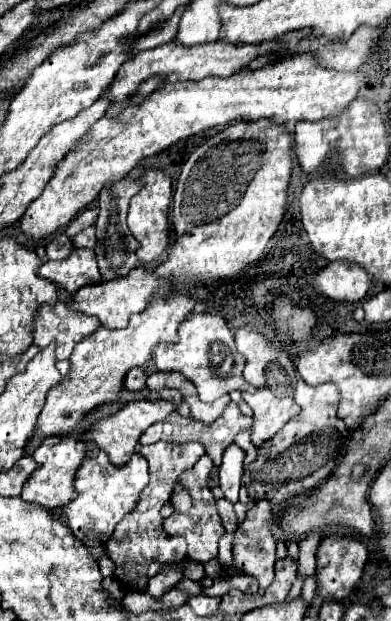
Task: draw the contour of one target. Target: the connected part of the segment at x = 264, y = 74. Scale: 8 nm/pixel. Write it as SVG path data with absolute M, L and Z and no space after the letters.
M312 52L296 54L294 58L284 58L276 64L270 64L262 70L256 72L242 72L242 74L232 74L228 78L202 78L198 82L192 80L178 80L178 82L168 82L144 106L136 106L132 110L132 118L128 118L128 126L112 126L112 122L104 122L100 118L90 130L92 130L92 142L88 146L80 146L80 150L70 150L56 166L54 176L46 184L44 192L28 206L26 214L20 220L20 228L24 234L28 234L34 240L44 240L52 236L58 228L66 226L80 210L84 210L104 186L122 180L142 158L158 154L166 150L168 146L176 144L178 140L184 140L188 136L200 134L208 128L214 126L226 126L236 120L260 120L260 118L270 118L274 122L298 122L298 120L322 120L330 118L336 114L342 114L348 110L350 102L358 96L362 84L366 82L362 72L338 72L332 68L322 66Z

